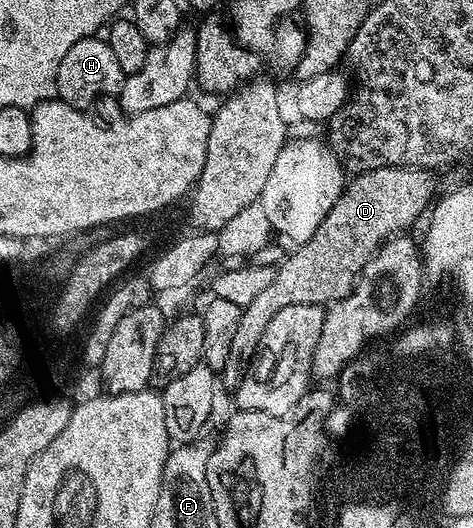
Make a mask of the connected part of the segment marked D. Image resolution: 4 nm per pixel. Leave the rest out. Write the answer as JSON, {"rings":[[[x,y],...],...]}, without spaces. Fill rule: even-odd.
{"rings":[[[384,167],[367,173],[359,173],[354,182],[347,184],[342,197],[336,199],[332,211],[316,227],[312,239],[301,242],[294,254],[292,252],[275,268],[272,283],[265,291],[260,291],[252,303],[242,306],[240,324],[236,335],[232,335],[232,351],[228,351],[228,363],[220,371],[220,381],[237,390],[242,378],[247,376],[248,366],[258,352],[264,327],[284,307],[293,305],[329,306],[344,299],[354,290],[358,276],[382,242],[401,234],[422,212],[431,208],[430,196],[434,193],[434,181],[429,169],[397,169]]]}

